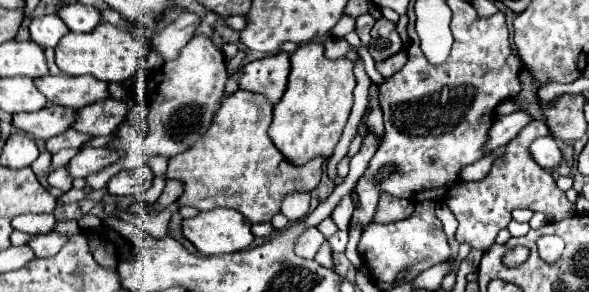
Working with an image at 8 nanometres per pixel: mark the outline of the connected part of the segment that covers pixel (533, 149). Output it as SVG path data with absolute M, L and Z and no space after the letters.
M541 136L541 138L535 138L529 146L529 152L533 156L533 160L537 164L541 164L541 168L549 170L549 168L557 168L559 162L561 162L561 150L555 142L553 136Z

